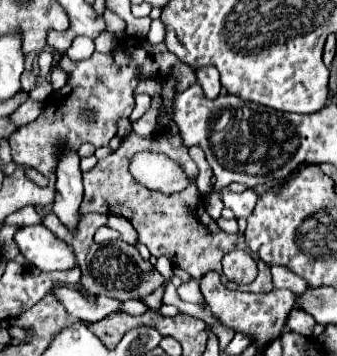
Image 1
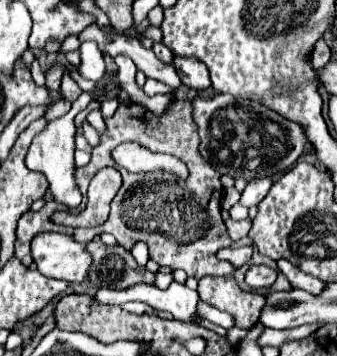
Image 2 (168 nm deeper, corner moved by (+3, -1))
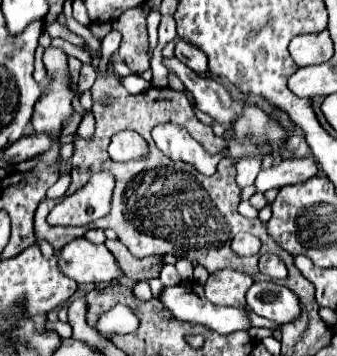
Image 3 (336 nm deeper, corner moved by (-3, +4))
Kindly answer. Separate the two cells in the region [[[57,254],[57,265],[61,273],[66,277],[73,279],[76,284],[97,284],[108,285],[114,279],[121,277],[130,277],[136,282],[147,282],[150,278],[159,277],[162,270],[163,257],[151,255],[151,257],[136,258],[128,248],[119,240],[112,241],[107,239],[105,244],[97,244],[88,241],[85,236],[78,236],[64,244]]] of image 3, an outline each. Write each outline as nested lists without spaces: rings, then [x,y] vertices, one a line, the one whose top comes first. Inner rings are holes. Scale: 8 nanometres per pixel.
[[[85,236],[71,239],[56,254],[59,270],[76,284],[108,285],[122,276],[106,245],[95,245]]]
[[[119,240],[105,241],[106,248],[112,253],[112,256],[117,261],[118,268],[121,269],[124,277],[130,277],[136,282],[147,282],[150,278],[159,277],[162,270],[163,257],[151,255],[151,257],[136,258],[128,248],[125,247]]]

